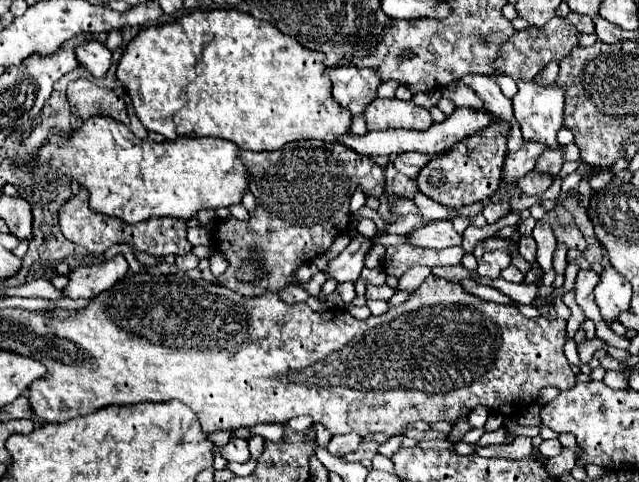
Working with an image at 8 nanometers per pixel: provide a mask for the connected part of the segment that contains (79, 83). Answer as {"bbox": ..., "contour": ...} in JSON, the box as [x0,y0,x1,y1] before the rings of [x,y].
{"bbox":[67,79,129,125],"contour":[[[89,79],[71,81],[67,87],[67,101],[71,105],[71,113],[83,121],[103,115],[129,125],[125,101],[117,97],[111,89],[99,87]]]}

